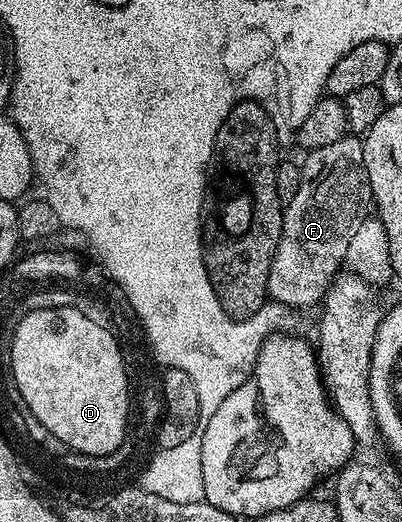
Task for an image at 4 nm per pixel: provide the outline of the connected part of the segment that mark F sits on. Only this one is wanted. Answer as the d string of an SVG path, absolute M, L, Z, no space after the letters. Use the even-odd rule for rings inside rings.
M345 135L329 146L309 150L305 157L307 158L302 161L300 168L298 192L284 208L283 230L267 281L269 296L290 307L317 306L323 300L333 277L343 266L351 239L357 237L374 203L368 172L365 169L364 144L357 136Z

